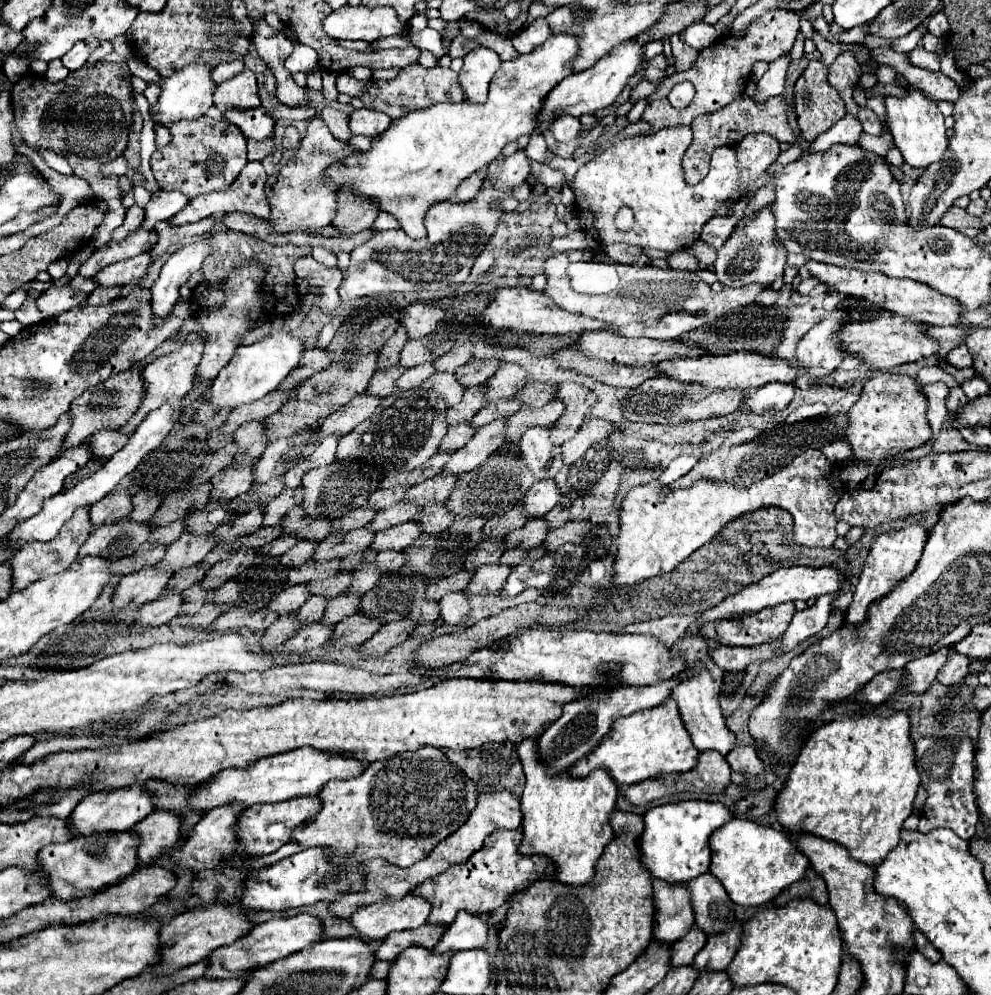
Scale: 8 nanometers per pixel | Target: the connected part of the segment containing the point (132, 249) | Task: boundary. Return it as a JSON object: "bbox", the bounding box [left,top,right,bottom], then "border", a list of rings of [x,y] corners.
{"bbox":[78,228,156,278],"border":[[[142,228],[134,230],[130,234],[128,240],[122,240],[118,244],[112,244],[112,246],[104,246],[100,248],[98,252],[94,252],[80,268],[78,268],[78,274],[84,276],[84,278],[92,278],[94,274],[98,274],[102,268],[106,268],[108,264],[114,264],[114,262],[120,262],[120,260],[128,260],[132,256],[138,256],[144,252],[144,246],[146,242],[156,242],[156,232],[146,232]]]}

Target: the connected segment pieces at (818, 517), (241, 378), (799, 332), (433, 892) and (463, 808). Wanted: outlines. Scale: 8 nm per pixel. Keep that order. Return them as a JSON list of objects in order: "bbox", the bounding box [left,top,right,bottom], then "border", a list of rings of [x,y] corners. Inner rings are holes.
[{"bbox":[612,450,844,588],"border":[[[806,450],[804,454],[794,458],[794,464],[788,464],[774,476],[764,478],[762,482],[740,490],[736,486],[728,486],[726,482],[710,482],[710,480],[700,480],[688,490],[674,490],[666,492],[660,486],[638,486],[632,488],[622,506],[620,506],[620,532],[616,536],[618,542],[618,552],[614,558],[614,572],[612,572],[612,584],[618,588],[634,586],[638,582],[644,582],[648,578],[664,576],[672,572],[680,562],[684,562],[694,550],[700,546],[708,544],[724,524],[730,520],[738,518],[740,514],[760,510],[764,506],[778,506],[784,508],[792,514],[794,518],[794,542],[802,546],[820,546],[820,548],[830,548],[836,540],[836,518],[834,518],[834,506],[844,494],[844,484],[838,478],[838,468],[834,462],[830,462],[820,450]]]},{"bbox":[208,316,304,410],"border":[[[284,316],[272,318],[272,324],[274,324],[274,332],[268,338],[254,342],[250,346],[240,346],[240,350],[236,350],[234,356],[230,358],[230,362],[220,370],[218,378],[214,380],[208,392],[208,402],[212,404],[214,410],[222,410],[222,408],[234,410],[246,402],[254,402],[266,396],[268,392],[276,390],[276,386],[288,376],[292,368],[298,366],[298,360],[304,354],[302,348],[304,344],[282,328]]]},{"bbox":[774,286,829,362],"border":[[[816,286],[810,294],[810,300],[802,306],[790,306],[788,310],[788,318],[786,318],[786,330],[782,330],[782,342],[774,348],[776,358],[784,358],[788,362],[796,362],[794,354],[796,354],[796,344],[800,342],[800,338],[814,326],[818,324],[826,313],[829,312],[822,308],[822,300],[826,298],[826,288],[824,286]]]},{"bbox":[412,830,554,926],"border":[[[496,830],[484,840],[484,846],[474,852],[466,864],[452,866],[444,874],[422,882],[422,886],[416,886],[412,894],[418,894],[420,898],[426,898],[432,904],[428,922],[448,926],[454,922],[460,910],[472,914],[490,914],[492,910],[502,906],[512,894],[524,890],[526,886],[544,876],[554,874],[554,868],[550,866],[548,858],[518,854],[520,840],[520,830]]]},{"bbox":[292,746,478,866],"border":[[[424,746],[416,752],[396,754],[388,760],[378,760],[368,766],[358,778],[352,780],[330,780],[318,792],[322,800],[322,810],[312,820],[298,826],[292,834],[292,842],[296,842],[302,850],[306,848],[326,848],[332,854],[354,854],[360,862],[370,858],[384,858],[392,866],[412,866],[414,862],[428,856],[440,840],[448,834],[456,832],[476,806],[478,784],[466,778],[438,748]]]}]

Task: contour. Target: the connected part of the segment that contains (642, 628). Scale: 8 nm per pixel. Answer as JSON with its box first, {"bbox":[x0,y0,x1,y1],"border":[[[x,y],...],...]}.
{"bbox":[620,616,700,648],"border":[[[664,616],[658,620],[648,620],[648,622],[638,622],[622,628],[620,634],[652,634],[656,636],[666,648],[670,648],[678,638],[682,638],[688,630],[688,626],[700,618],[696,616]]]}

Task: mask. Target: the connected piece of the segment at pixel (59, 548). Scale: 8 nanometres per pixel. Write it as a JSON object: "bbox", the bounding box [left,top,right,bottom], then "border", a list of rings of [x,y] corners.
{"bbox":[8,508,92,590],"border":[[[78,508],[74,512],[74,516],[62,526],[62,530],[58,532],[58,536],[54,540],[32,542],[32,544],[22,546],[22,550],[18,550],[8,560],[8,564],[12,568],[12,590],[24,590],[28,584],[32,584],[40,578],[46,578],[46,576],[52,576],[52,574],[58,574],[58,572],[66,570],[68,564],[72,564],[76,560],[78,550],[86,542],[90,532],[92,532],[92,524],[90,524],[90,518],[88,518],[88,508]]]}

